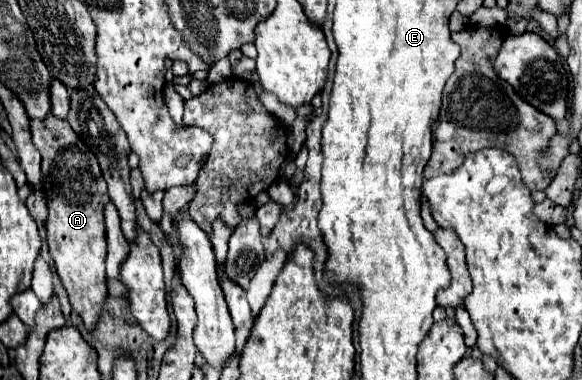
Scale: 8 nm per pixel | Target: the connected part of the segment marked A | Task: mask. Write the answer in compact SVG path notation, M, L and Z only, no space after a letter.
M50 115L46 121L32 123L32 143L42 155L42 191L48 203L48 245L62 285L68 291L72 309L82 317L88 331L96 329L104 309L106 287L106 225L104 205L110 201L96 155L70 129L68 121Z

